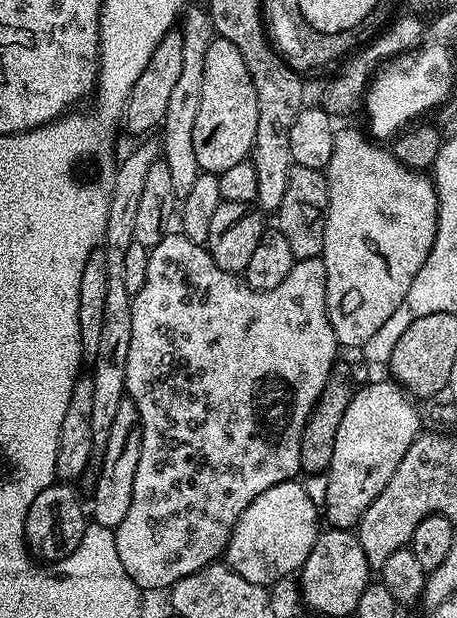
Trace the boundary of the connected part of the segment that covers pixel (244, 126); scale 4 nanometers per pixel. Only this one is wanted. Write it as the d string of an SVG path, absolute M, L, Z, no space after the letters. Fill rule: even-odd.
M214 37L211 45L207 45L207 57L203 57L203 94L199 97L199 113L195 116L195 161L199 161L202 172L218 176L222 171L231 169L231 165L239 165L239 161L249 159L255 141L255 125L258 122L259 101L255 101L255 85L251 81L251 73L247 73L247 64L243 62L239 49L235 49L235 45L231 45L231 41Z

